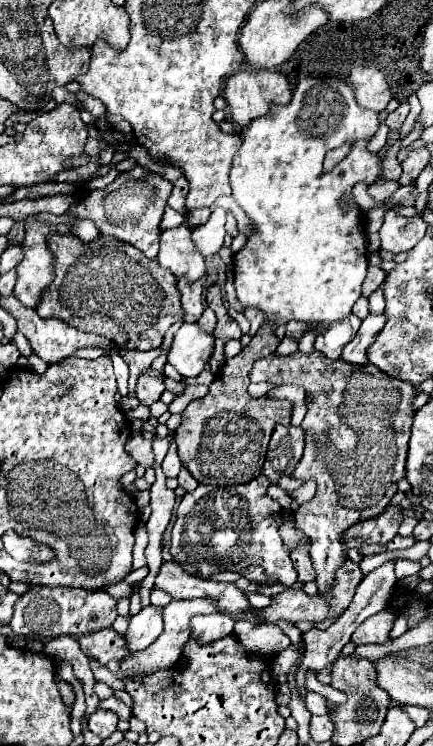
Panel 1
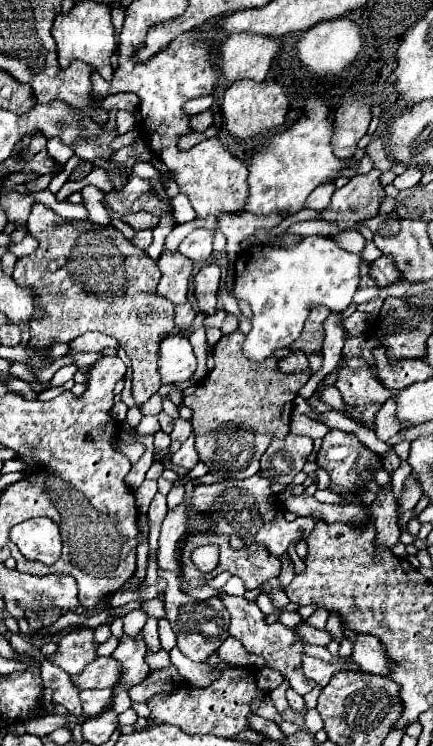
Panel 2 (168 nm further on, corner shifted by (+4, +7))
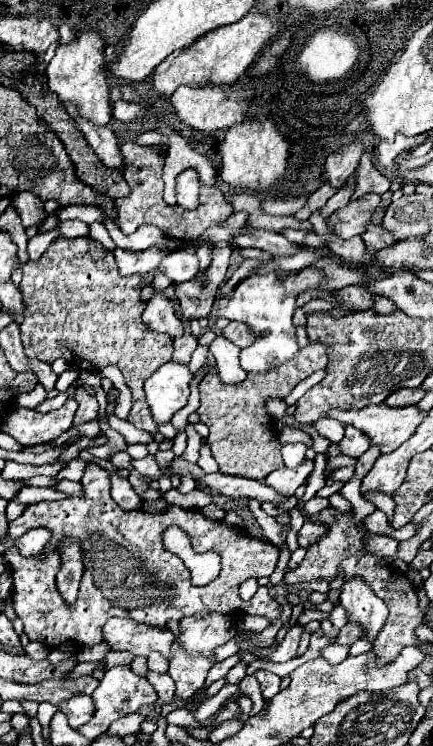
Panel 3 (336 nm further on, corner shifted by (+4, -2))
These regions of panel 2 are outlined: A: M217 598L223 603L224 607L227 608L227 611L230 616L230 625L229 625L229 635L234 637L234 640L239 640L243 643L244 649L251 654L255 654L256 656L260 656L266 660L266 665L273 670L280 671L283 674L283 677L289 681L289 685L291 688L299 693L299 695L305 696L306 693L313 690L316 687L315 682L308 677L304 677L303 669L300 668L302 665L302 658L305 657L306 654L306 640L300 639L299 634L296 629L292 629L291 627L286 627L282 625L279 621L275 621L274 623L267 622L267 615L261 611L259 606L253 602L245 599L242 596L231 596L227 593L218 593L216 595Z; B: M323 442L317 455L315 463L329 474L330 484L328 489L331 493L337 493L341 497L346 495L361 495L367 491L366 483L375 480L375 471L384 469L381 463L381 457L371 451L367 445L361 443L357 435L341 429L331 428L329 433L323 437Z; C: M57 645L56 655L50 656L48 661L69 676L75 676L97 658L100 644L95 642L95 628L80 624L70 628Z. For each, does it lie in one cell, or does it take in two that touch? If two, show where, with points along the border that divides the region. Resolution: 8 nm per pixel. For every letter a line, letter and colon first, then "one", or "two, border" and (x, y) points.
A: one
B: one
C: one

